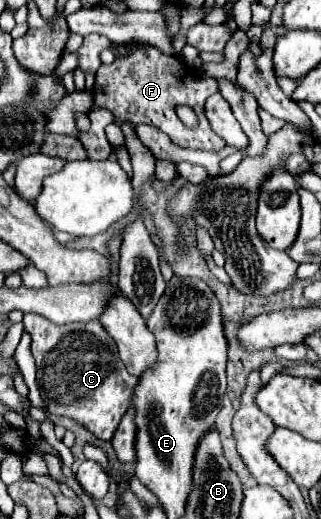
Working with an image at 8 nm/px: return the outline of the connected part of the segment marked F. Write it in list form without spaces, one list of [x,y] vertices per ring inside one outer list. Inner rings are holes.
[[[141,45],[137,47],[129,57],[117,59],[111,63],[111,67],[99,67],[93,87],[93,109],[107,109],[113,113],[115,123],[121,125],[129,121],[133,127],[145,123],[161,129],[169,135],[169,139],[179,147],[189,149],[203,149],[203,151],[221,151],[225,147],[225,141],[217,133],[213,133],[205,113],[203,105],[209,95],[217,91],[215,79],[201,79],[185,65],[179,63],[177,57],[165,55],[159,49]],[[177,105],[189,105],[195,109],[199,117],[199,125],[195,129],[189,129],[181,123],[181,119],[175,115]]]

